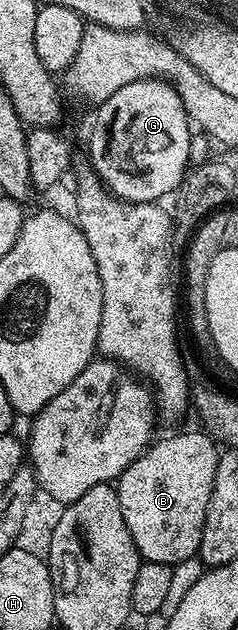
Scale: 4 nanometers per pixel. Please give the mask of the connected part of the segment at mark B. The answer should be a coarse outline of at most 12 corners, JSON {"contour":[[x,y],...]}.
{"contour":[[158,438],[115,480],[146,563],[201,550],[219,447]]}

